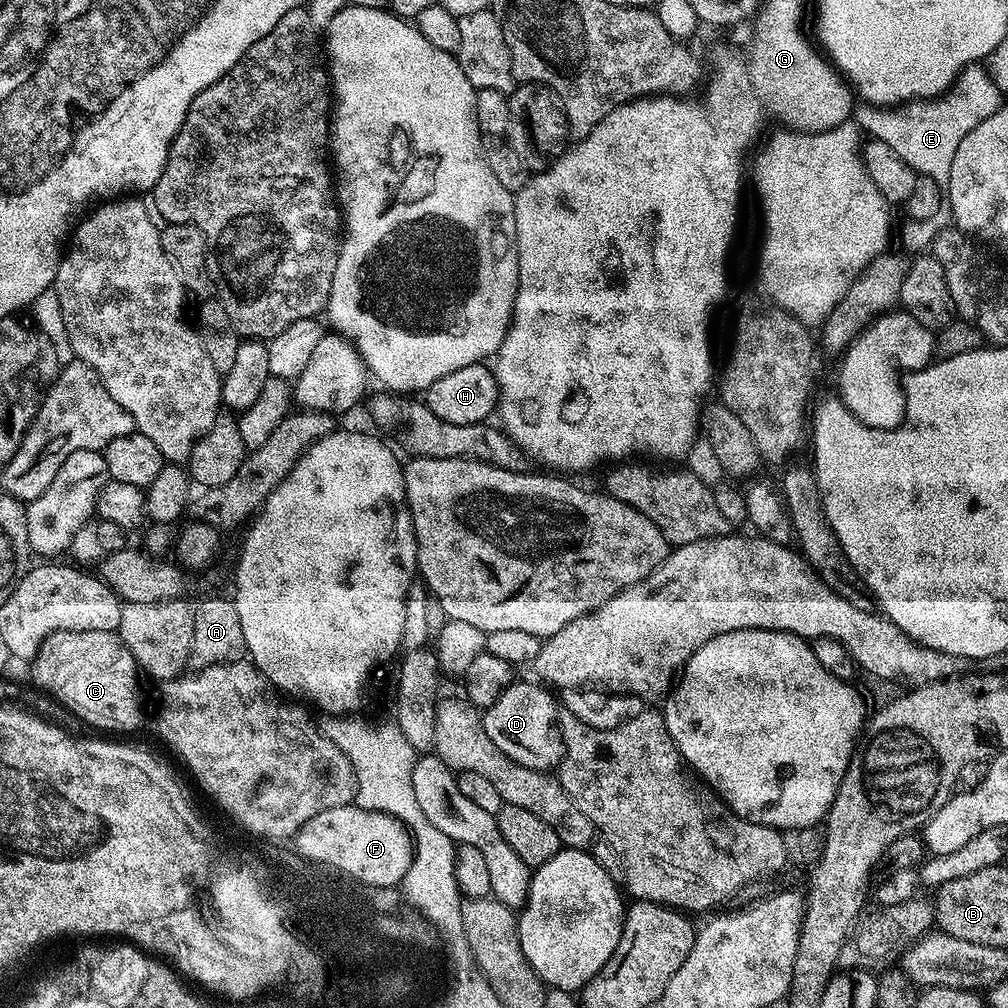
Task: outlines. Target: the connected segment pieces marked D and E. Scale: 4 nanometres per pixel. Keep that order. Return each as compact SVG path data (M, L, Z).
M513 682L497 698L494 706L486 709L482 719L486 734L490 734L490 742L494 742L502 754L514 758L514 762L522 766L552 770L564 759L564 736L556 721L558 704L552 701L553 693L547 687L536 684Z
M974 63L965 64L947 91L935 98L915 98L895 106L861 103L855 109L854 119L871 139L886 142L906 166L921 176L934 178L944 190L950 182L950 162L954 162L958 142L962 142L974 126L986 122L990 114L999 110L1001 103L1002 92L989 79L985 67Z

